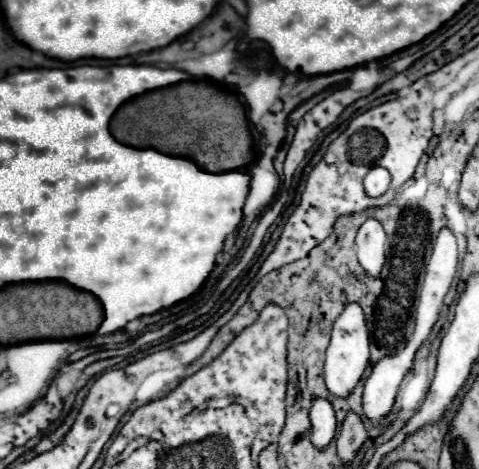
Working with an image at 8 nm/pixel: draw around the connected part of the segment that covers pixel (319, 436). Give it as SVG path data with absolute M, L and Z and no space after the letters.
M326 398L312 400L310 424L312 424L312 444L316 448L326 448L336 434L336 418L330 400Z

